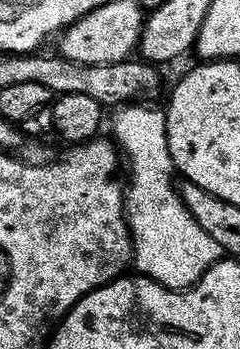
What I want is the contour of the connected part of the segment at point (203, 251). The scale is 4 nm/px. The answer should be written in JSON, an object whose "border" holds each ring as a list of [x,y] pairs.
{"border":[[[131,102],[123,104],[117,109],[118,112],[114,116],[114,133],[113,139],[116,141],[117,147],[121,149],[126,156],[130,159],[130,180],[128,176],[128,187],[126,188],[126,216],[130,226],[130,234],[132,237],[132,264],[141,275],[149,276],[151,280],[155,280],[157,284],[163,284],[166,288],[177,288],[179,290],[190,288],[196,283],[199,278],[205,274],[215,262],[223,259],[224,253],[222,247],[216,242],[216,238],[212,238],[212,234],[208,234],[200,226],[200,222],[196,222],[196,218],[192,218],[192,214],[188,212],[182,201],[179,189],[176,187],[176,180],[170,175],[175,175],[176,169],[172,162],[172,154],[168,150],[168,130],[166,129],[166,113],[161,107],[153,108],[155,105],[150,102]]]}

